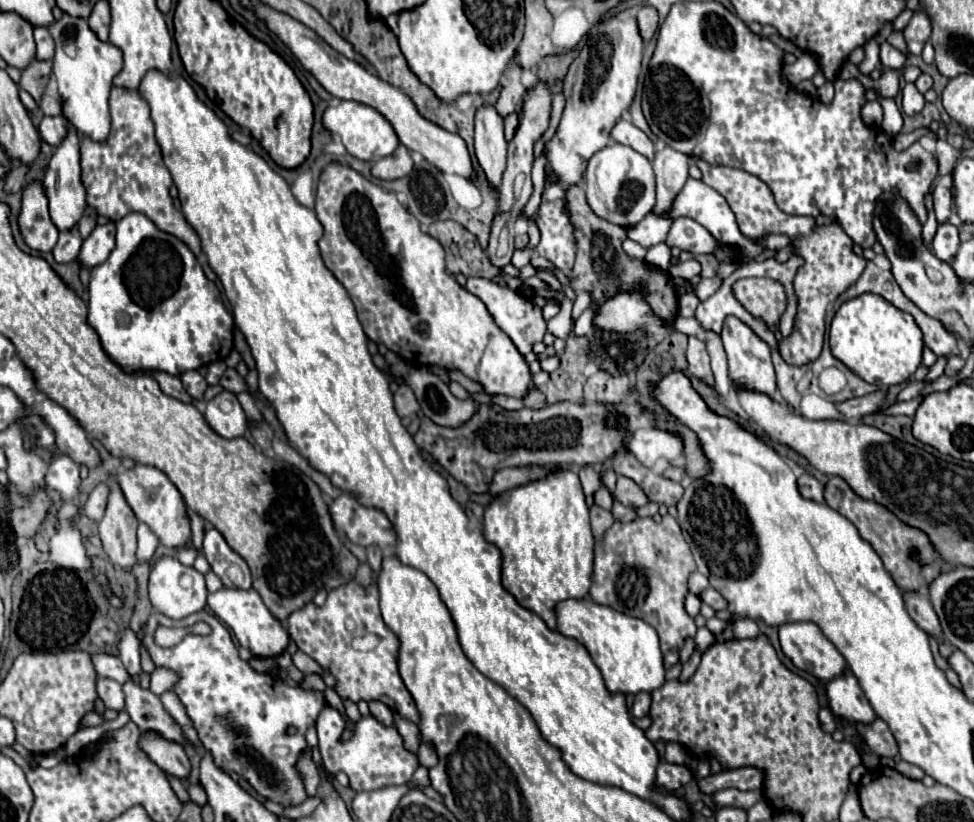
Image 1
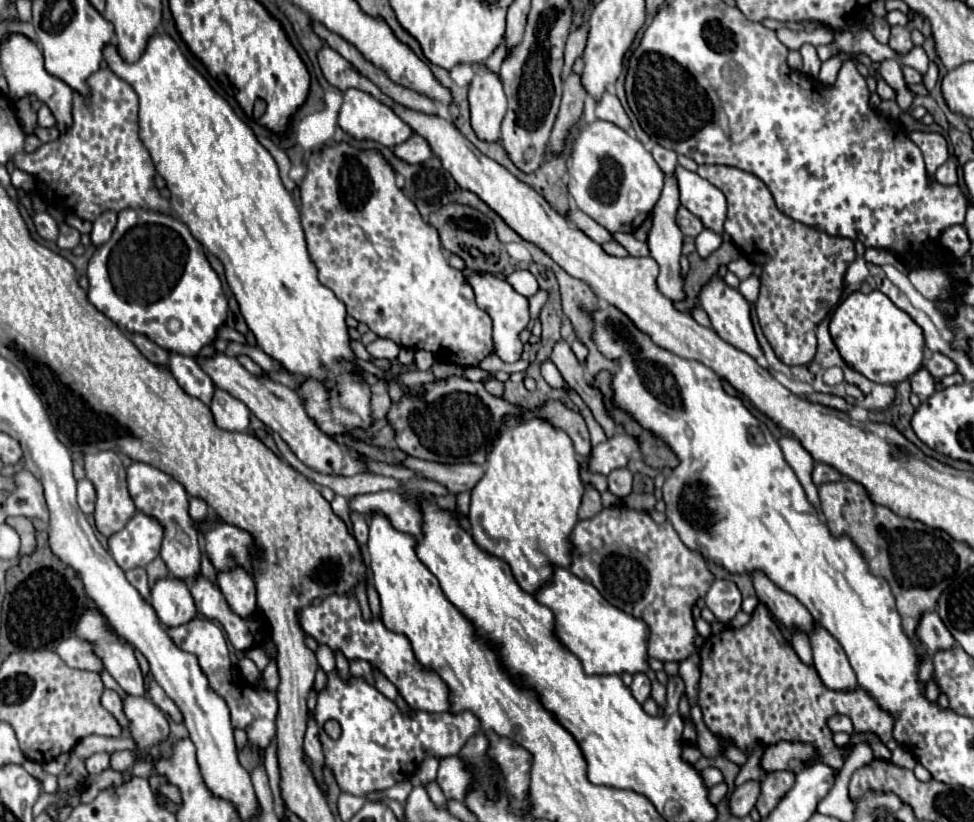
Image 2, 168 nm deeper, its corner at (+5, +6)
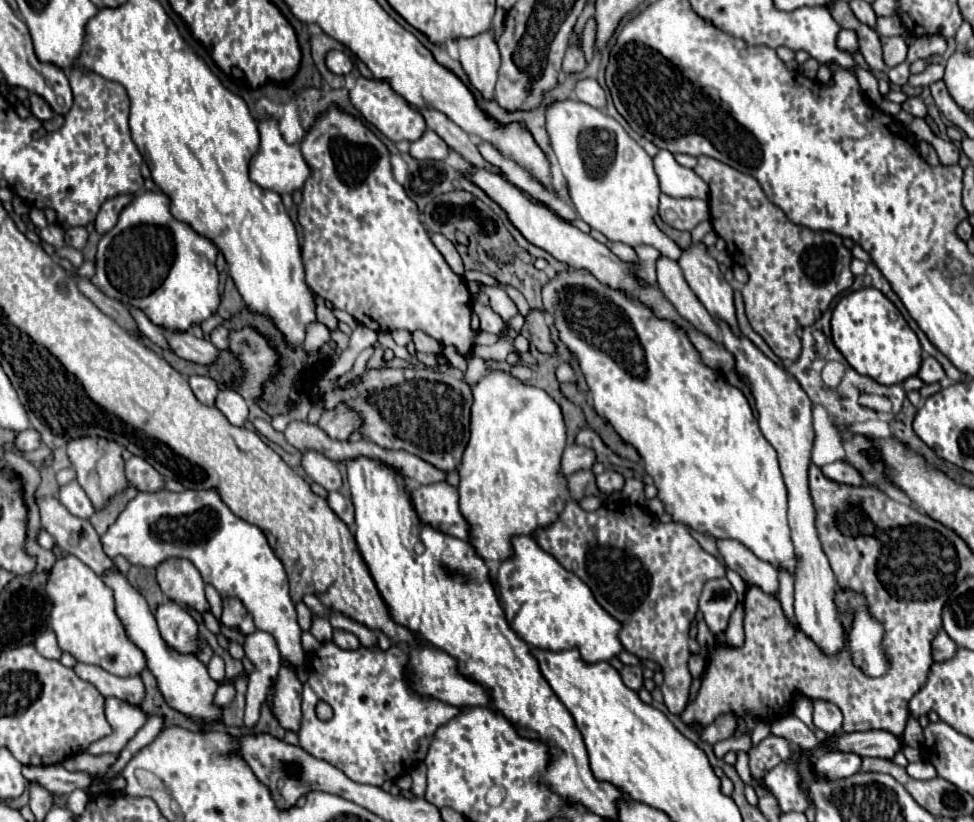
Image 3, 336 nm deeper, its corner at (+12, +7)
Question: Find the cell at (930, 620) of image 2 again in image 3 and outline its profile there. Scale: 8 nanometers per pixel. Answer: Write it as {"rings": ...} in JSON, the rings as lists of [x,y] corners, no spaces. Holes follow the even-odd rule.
{"rings":[[[940,630],[938,636],[934,638],[932,642],[932,652],[934,652],[934,660],[936,662],[944,662],[944,660],[950,660],[954,654],[956,654],[958,646],[954,644],[954,640],[944,632]]]}

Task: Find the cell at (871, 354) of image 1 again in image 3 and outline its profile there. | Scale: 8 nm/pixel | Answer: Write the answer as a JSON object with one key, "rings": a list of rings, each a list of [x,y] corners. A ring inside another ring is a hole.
{"rings":[[[876,288],[850,292],[836,304],[832,314],[832,340],[856,372],[886,386],[916,376],[922,364],[922,348],[916,340],[916,332],[908,328],[900,310]]]}

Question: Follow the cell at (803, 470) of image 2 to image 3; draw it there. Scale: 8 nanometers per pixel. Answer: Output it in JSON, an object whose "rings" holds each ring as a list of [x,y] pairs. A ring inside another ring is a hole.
{"rings":[[[718,320],[718,326],[720,326],[722,336],[724,336],[724,340],[722,340],[724,348],[734,356],[736,370],[750,382],[750,388],[752,388],[752,394],[756,400],[756,408],[758,408],[760,430],[762,430],[764,438],[778,452],[782,478],[784,478],[784,484],[788,488],[788,526],[790,526],[792,544],[796,548],[796,572],[794,572],[794,614],[796,614],[796,622],[798,622],[800,630],[804,634],[808,634],[826,654],[836,654],[844,644],[844,630],[842,630],[836,600],[834,600],[836,580],[834,580],[834,572],[832,572],[828,558],[824,556],[820,540],[818,540],[818,532],[816,532],[816,524],[814,524],[814,504],[812,504],[810,488],[808,488],[808,466],[810,466],[810,452],[812,452],[815,435],[812,425],[812,404],[810,404],[806,392],[800,388],[800,384],[796,380],[788,380],[786,370],[782,366],[774,364],[768,356],[764,356],[764,352],[758,346],[754,346],[746,336],[736,336],[732,332],[732,328],[728,328],[728,324],[724,324],[720,320]]]}

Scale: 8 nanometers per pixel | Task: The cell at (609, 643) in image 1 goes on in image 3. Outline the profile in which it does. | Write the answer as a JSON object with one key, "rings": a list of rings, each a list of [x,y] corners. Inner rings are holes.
{"rings":[[[532,536],[512,538],[512,556],[500,564],[496,584],[498,580],[506,620],[530,646],[556,652],[576,648],[586,662],[610,662],[622,652],[618,640],[620,622],[608,616],[594,600],[590,588],[552,554],[544,552]]]}

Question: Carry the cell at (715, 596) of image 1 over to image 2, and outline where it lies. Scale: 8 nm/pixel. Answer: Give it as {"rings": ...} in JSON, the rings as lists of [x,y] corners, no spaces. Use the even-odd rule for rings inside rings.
{"rings":[[[713,581],[705,595],[705,605],[715,613],[719,621],[729,623],[741,609],[741,593],[733,581]]]}

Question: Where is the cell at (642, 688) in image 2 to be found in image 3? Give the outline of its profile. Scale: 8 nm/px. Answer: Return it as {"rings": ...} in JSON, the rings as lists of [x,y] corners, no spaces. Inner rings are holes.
{"rings":[[[624,666],[620,670],[620,676],[628,688],[632,688],[632,690],[642,688],[642,668],[640,666]]]}

